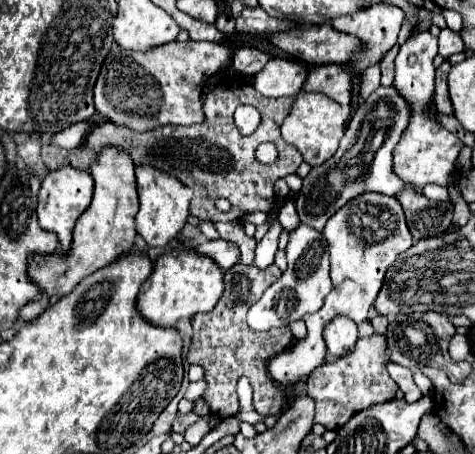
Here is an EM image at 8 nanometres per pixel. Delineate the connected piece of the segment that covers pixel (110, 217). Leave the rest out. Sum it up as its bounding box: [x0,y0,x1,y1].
[28,145,138,301]

